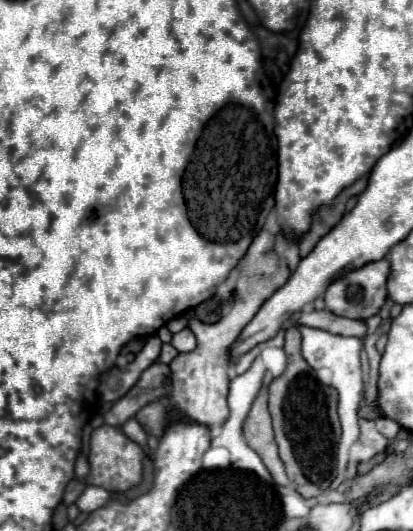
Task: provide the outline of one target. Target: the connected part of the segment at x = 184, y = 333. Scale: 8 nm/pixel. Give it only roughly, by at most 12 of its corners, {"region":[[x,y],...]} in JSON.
{"region":[[184,328],[170,342],[178,352],[196,348],[196,336]]}

